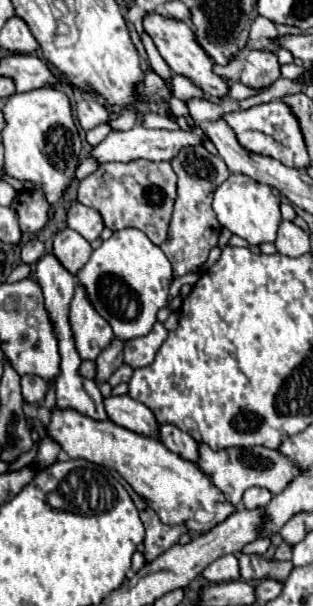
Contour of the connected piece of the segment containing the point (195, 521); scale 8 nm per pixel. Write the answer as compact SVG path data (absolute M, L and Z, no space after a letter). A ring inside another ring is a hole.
M54 407L48 435L60 443L68 457L86 459L96 465L116 469L132 485L132 489L148 501L148 505L166 525L186 525L196 533L206 533L236 511L234 505L226 501L224 493L212 485L210 477L204 475L196 463L172 453L158 439L128 431L110 419L94 421L74 409L60 411ZM198 509L204 509L204 513L196 515Z

